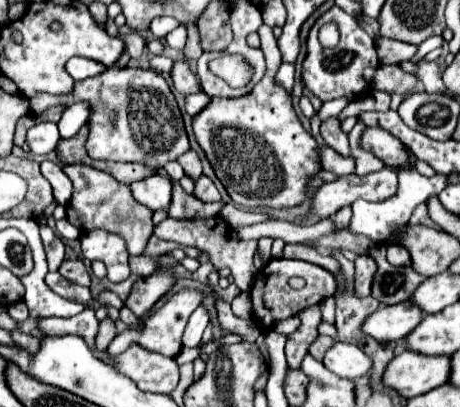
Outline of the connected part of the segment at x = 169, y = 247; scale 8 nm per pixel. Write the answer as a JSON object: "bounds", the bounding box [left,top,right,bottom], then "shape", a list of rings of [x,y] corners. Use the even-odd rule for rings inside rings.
{"bounds":[143,237,179,257],"shape":[[[151,237],[151,241],[147,241],[147,247],[145,247],[145,251],[143,251],[143,255],[150,257],[159,257],[159,255],[163,255],[163,253],[167,253],[167,251],[173,251],[173,249],[177,249],[179,245],[177,243],[169,243],[169,241],[163,241],[163,239],[159,239],[159,237]]]}

